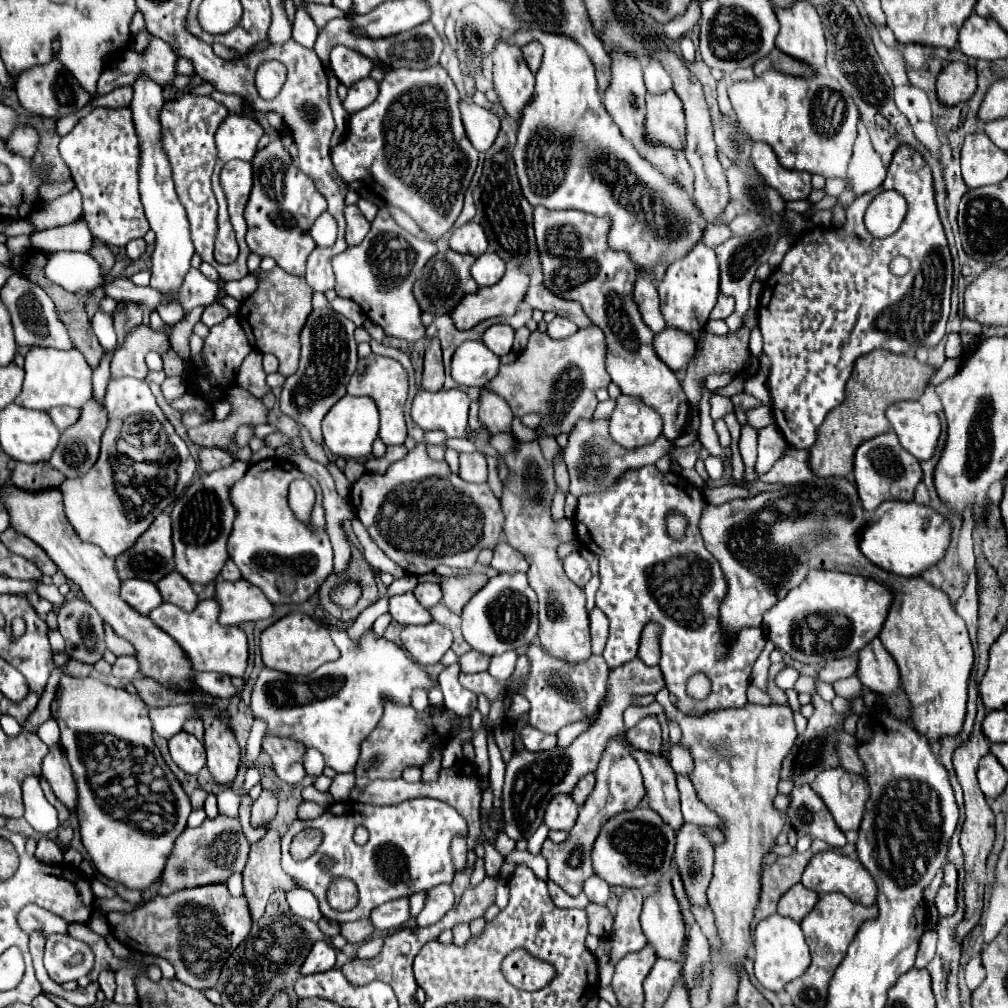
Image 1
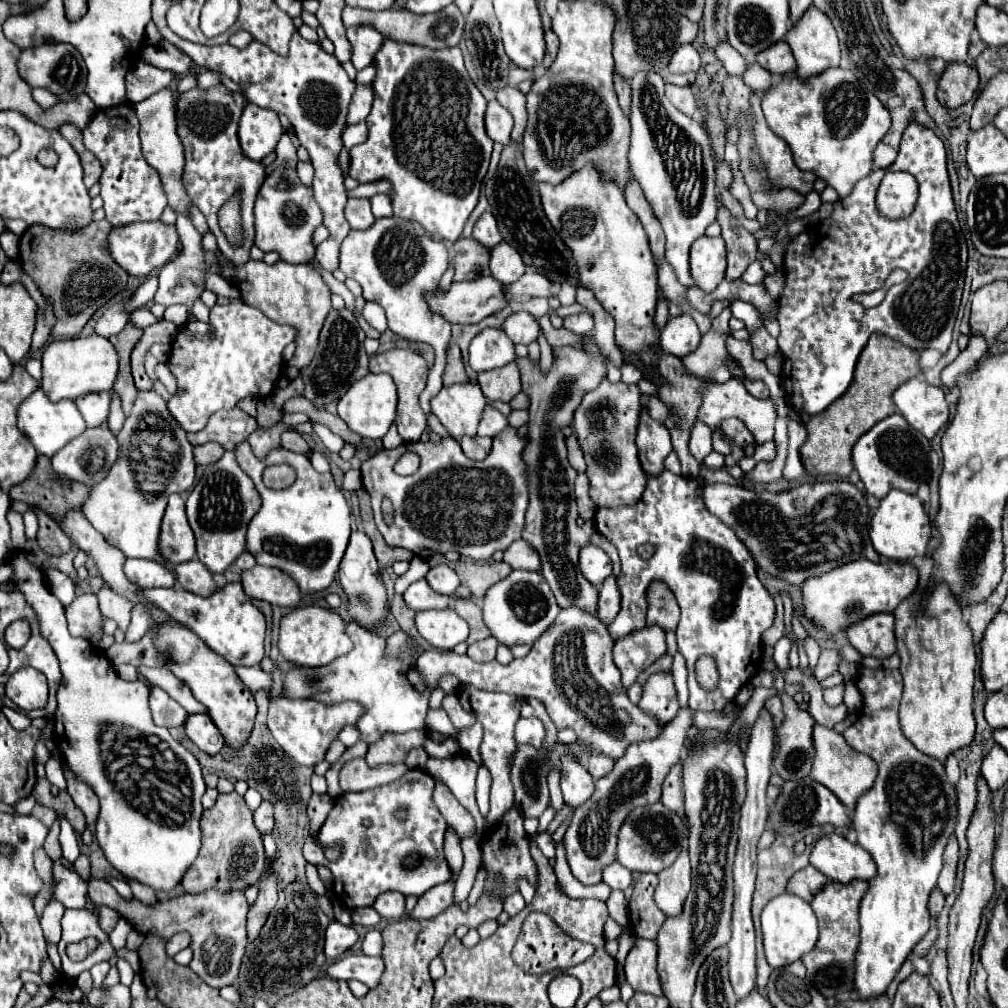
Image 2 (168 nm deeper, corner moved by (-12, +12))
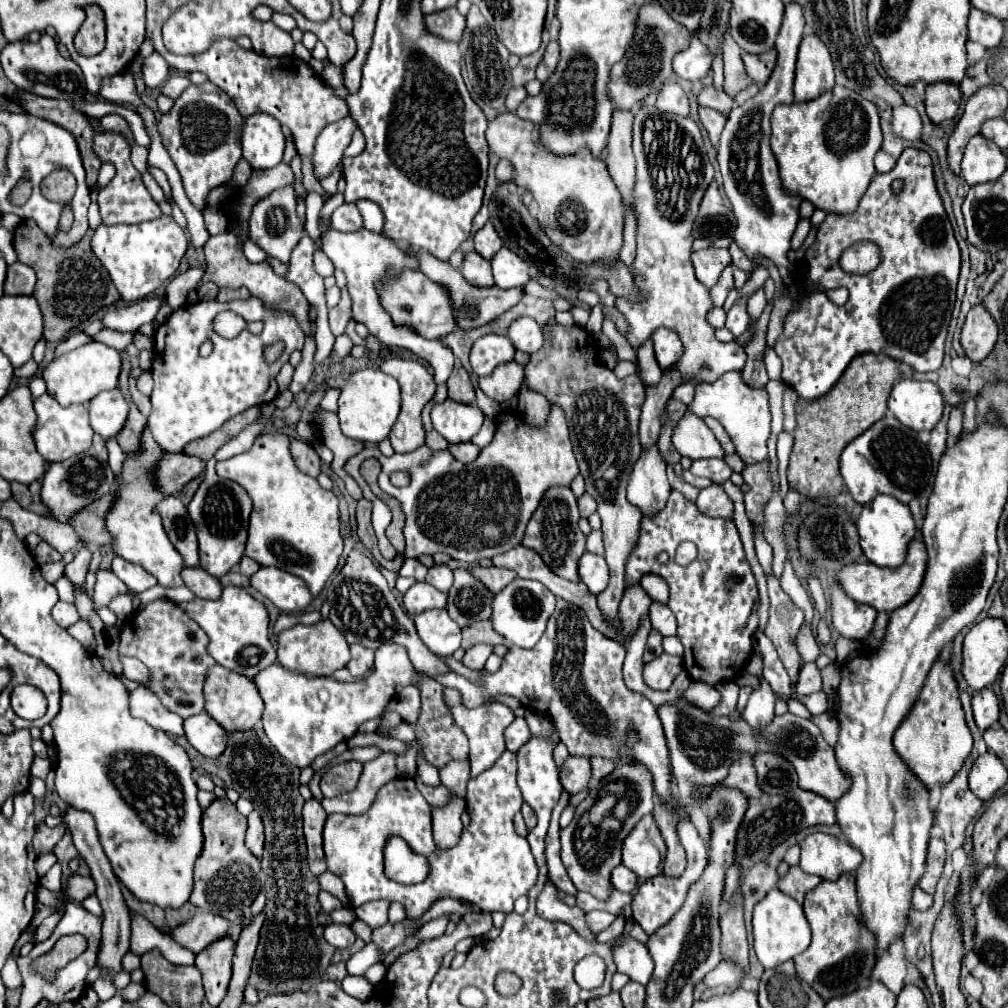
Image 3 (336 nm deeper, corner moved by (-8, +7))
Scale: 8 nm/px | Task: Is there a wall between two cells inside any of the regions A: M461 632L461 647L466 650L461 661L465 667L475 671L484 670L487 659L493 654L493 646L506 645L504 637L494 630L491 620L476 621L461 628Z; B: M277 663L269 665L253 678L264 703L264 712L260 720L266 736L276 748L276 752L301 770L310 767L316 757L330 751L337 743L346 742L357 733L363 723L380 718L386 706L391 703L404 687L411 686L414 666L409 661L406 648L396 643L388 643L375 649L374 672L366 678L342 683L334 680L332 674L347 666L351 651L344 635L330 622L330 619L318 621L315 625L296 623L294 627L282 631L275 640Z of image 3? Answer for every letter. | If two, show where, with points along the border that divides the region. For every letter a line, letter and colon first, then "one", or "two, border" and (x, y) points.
A: two, border (493, 645), (477, 643), (466, 650)
B: two, border (277, 663), (296, 673), (331, 676)

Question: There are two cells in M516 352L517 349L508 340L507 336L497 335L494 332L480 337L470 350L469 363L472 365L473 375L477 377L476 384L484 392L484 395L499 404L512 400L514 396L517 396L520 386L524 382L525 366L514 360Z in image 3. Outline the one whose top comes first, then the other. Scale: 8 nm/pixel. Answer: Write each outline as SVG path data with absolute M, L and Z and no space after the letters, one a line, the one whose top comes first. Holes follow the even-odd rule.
M491 332L480 337L472 345L469 363L475 377L490 375L498 365L514 360L517 352L511 341L505 335Z
M515 360L498 365L490 375L478 377L476 384L484 395L499 404L519 394L525 378L525 366Z

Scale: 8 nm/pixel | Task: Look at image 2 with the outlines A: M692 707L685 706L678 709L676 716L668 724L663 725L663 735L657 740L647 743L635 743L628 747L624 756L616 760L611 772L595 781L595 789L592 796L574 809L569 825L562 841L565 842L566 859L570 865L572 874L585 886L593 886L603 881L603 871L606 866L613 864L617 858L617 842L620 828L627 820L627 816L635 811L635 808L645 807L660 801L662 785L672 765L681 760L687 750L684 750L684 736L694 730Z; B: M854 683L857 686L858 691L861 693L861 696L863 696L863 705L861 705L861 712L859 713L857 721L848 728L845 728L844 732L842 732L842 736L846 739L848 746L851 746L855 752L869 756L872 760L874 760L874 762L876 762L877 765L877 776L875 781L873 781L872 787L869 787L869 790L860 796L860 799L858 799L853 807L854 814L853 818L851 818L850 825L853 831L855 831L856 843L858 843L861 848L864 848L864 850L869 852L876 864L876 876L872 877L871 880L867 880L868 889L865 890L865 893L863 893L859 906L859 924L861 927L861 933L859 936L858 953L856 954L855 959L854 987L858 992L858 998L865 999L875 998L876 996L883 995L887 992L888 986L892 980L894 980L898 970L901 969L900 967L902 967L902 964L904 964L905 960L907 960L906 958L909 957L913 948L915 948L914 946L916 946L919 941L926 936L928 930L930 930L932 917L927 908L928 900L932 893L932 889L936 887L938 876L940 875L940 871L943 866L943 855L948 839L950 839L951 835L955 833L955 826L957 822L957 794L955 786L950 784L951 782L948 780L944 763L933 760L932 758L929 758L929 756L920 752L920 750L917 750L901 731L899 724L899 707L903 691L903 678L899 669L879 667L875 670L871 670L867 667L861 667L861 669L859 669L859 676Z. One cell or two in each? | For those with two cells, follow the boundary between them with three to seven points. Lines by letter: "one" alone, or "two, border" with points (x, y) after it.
A: one
B: one

